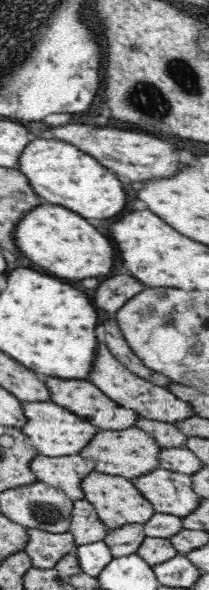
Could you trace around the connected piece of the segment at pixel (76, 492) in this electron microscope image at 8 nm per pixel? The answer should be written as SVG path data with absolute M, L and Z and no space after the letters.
M39 454L31 460L30 469L39 482L62 489L69 499L77 501L86 499L81 489L81 482L94 470L94 460L85 459L80 454L63 457L47 457Z

